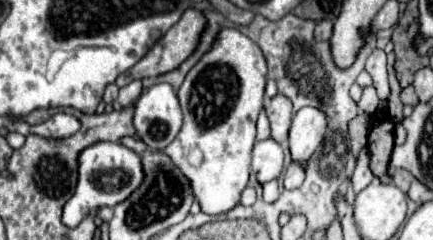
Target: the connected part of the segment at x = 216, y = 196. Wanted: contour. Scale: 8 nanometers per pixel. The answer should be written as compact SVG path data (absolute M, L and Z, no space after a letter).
M223 27L215 37L213 47L187 73L183 85L177 91L185 119L175 141L163 151L191 181L195 199L201 203L201 211L209 215L219 215L233 209L239 203L241 191L247 187L251 149L255 145L255 121L263 109L265 77L267 77L267 65L263 59L263 51L259 51L259 45L253 43L247 35L239 33L237 29Z

